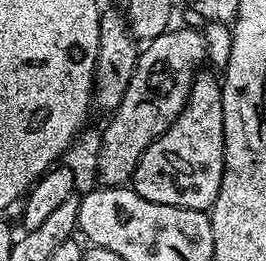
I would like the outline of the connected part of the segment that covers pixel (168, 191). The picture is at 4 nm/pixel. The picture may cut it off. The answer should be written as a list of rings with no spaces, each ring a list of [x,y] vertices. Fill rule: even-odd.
[[[198,74],[197,78],[193,80],[185,107],[179,113],[179,117],[148,147],[143,153],[139,165],[133,171],[132,190],[137,191],[139,197],[143,197],[147,201],[155,201],[155,205],[175,205],[183,209],[208,212],[221,188],[223,169],[225,168],[223,97],[221,96],[220,82],[205,74]]]

